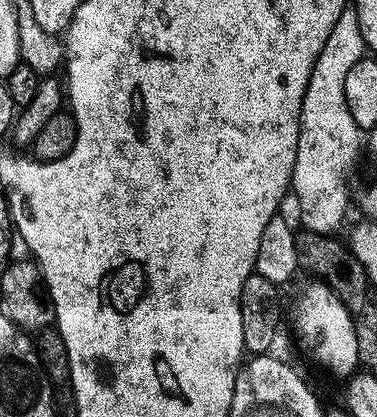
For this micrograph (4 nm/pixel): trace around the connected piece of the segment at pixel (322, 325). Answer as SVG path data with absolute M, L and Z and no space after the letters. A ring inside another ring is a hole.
M317 280L310 283L296 304L294 328L298 340L322 365L332 368L341 378L349 377L359 367L355 321L331 287ZM322 335L328 336L327 340Z

